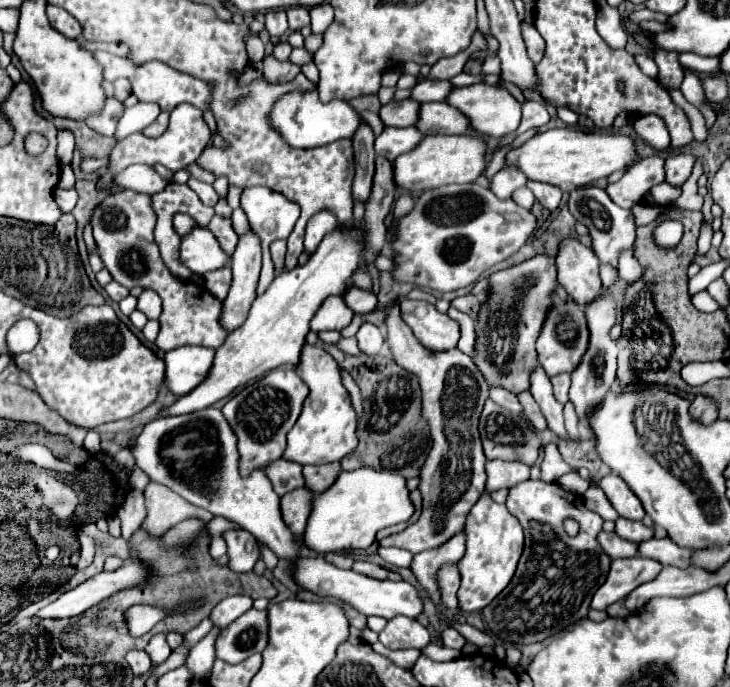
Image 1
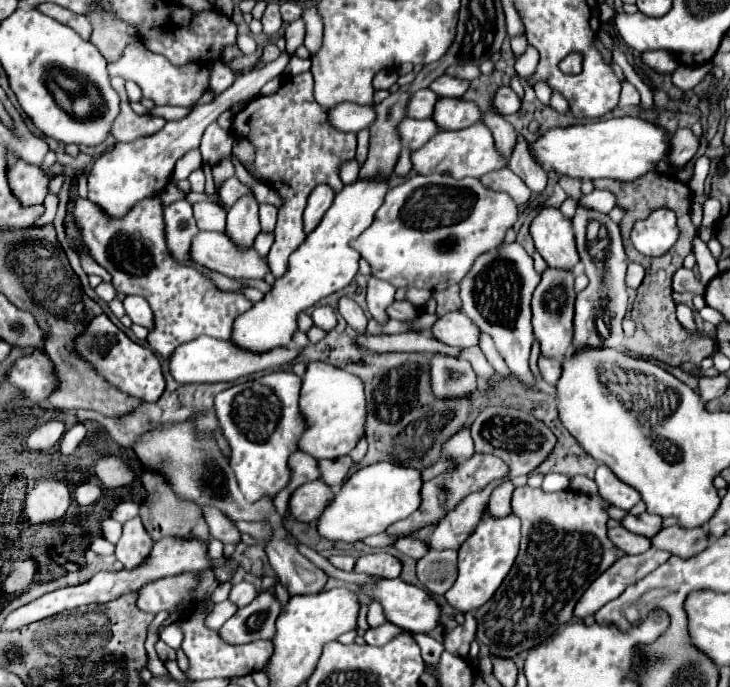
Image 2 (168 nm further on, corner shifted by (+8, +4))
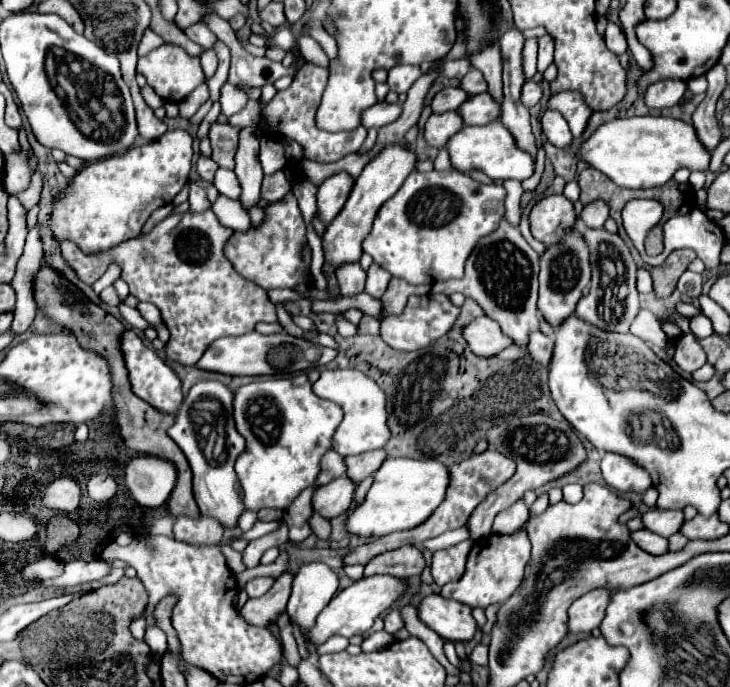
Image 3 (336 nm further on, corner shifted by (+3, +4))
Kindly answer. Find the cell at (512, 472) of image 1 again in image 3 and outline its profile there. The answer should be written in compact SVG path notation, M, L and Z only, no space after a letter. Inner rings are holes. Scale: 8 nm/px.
M485 450L481 454L473 454L471 458L455 464L449 468L451 470L451 486L447 490L447 498L445 502L433 512L433 516L423 522L421 526L407 530L407 532L393 532L381 538L373 538L369 544L361 544L351 548L345 556L343 556L343 566L353 566L353 564L367 564L373 556L387 552L387 550L395 550L403 544L413 544L413 546L421 546L421 542L425 542L427 538L435 538L447 530L455 530L467 524L471 512L477 508L477 504L481 504L481 500L485 500L485 496L493 490L497 490L497 486L505 484L505 480L509 480L509 476L513 476L515 472L515 462L507 456L503 456L497 450Z

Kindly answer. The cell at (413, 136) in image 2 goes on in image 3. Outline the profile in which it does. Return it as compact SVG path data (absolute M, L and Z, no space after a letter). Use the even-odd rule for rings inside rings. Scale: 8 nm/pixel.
M443 112L443 114L431 114L431 118L425 124L425 140L427 144L435 148L443 148L453 134L457 134L463 128L463 118L459 112Z

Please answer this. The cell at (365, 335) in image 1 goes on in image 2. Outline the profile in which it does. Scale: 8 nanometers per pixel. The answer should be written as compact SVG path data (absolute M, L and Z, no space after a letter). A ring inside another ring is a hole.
M340 298L338 302L338 314L348 322L350 328L354 328L360 334L366 334L368 318L364 316L364 310L350 298Z

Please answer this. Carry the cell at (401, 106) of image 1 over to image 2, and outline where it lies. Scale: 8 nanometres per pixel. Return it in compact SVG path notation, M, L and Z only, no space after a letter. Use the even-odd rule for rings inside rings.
M418 90L418 92L410 94L410 98L406 102L406 108L404 108L404 114L408 118L430 118L438 98L440 96L434 94L432 90Z

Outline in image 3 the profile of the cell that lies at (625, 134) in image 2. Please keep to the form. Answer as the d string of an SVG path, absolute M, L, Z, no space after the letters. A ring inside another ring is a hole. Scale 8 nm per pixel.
M641 116L619 118L599 126L581 146L581 158L587 160L591 168L609 176L617 186L655 188L671 180L679 168L705 172L709 168L711 152L701 144L691 124L663 116Z

